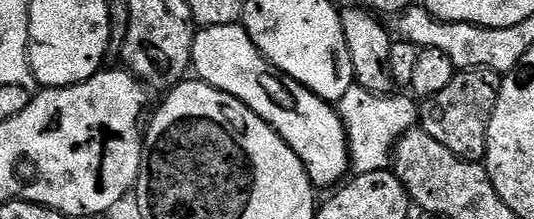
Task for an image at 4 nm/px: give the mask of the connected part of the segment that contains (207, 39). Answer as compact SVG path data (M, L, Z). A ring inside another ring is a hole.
M203 28L196 33L195 43L191 49L191 65L194 73L202 81L209 83L213 88L233 96L245 103L250 110L265 124L269 124L293 148L295 155L301 160L301 164L307 169L307 175L311 177L316 187L334 187L342 183L348 177L351 157L347 151L347 133L343 122L339 119L339 111L334 105L321 100L309 88L305 88L297 80L288 78L287 75L275 69L268 62L267 57L253 44L253 40L242 28Z

